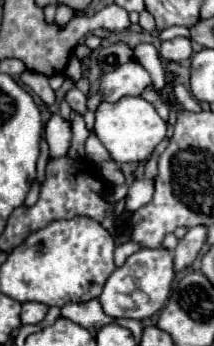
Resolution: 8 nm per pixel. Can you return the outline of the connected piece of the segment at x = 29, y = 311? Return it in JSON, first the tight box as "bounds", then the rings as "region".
{"bounds":[21,303,49,325],"region":[[[23,303],[21,307],[21,325],[37,325],[45,315],[49,307],[43,303]]]}

